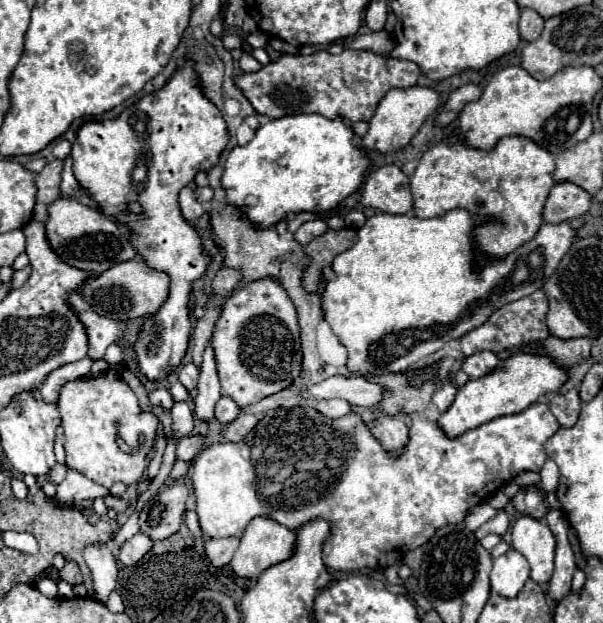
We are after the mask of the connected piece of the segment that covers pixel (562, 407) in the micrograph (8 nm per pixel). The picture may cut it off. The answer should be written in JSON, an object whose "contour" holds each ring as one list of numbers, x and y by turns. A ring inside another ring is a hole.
{"contour":[[571,389,567,393,557,393,553,401,549,403,549,409,553,411,555,419,559,421,561,427,573,427,577,423,579,413,581,413,581,397,577,389]]}

